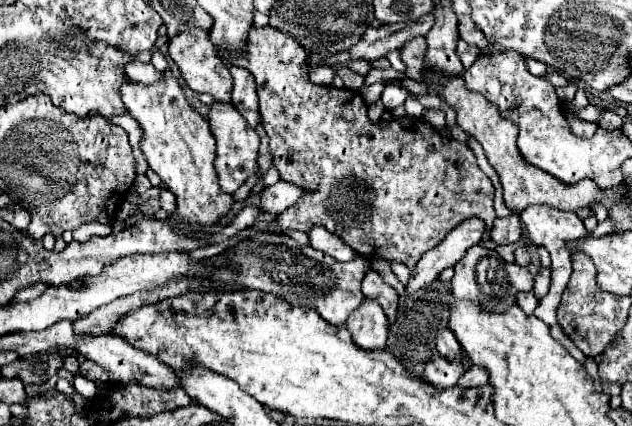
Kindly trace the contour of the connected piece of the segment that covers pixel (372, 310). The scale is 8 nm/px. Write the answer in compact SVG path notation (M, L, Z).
M365 298L365 304L361 304L361 308L347 320L347 330L351 332L353 342L363 350L383 350L387 328L389 322L383 308L369 298Z

